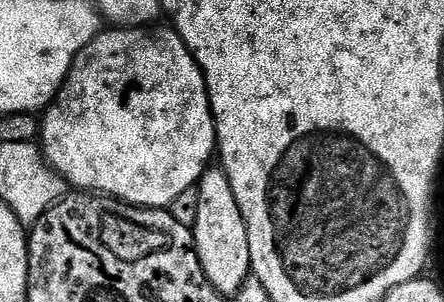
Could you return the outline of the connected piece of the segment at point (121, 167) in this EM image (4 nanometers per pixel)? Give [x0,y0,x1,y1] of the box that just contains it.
[40,26,216,209]

